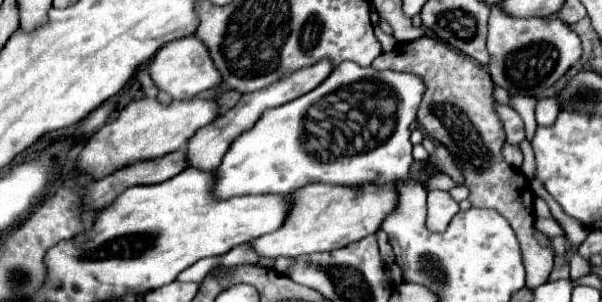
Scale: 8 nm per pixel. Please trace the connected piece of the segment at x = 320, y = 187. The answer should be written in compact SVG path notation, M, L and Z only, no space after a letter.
M314 183L294 191L292 209L284 225L268 235L262 235L250 245L260 257L300 257L310 253L324 253L342 249L366 235L372 235L380 229L384 217L392 213L398 203L396 185L374 185L366 183L360 187L344 187L330 183Z

